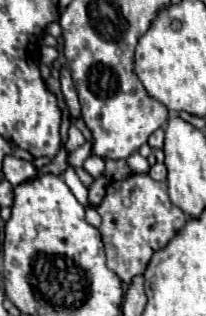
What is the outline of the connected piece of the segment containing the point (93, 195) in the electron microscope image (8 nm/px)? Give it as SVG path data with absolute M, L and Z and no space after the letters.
M104 176L94 178L92 186L88 188L88 200L90 200L92 206L98 206L98 204L102 202L102 198L104 198L104 194L106 194L106 184L108 184L108 180L106 180Z

